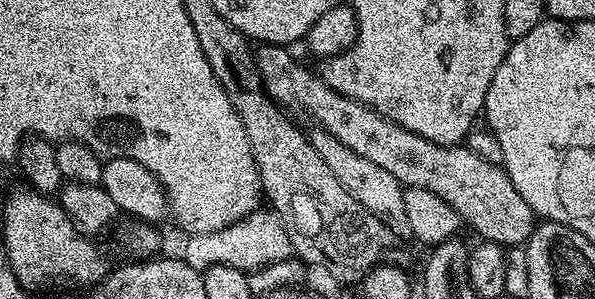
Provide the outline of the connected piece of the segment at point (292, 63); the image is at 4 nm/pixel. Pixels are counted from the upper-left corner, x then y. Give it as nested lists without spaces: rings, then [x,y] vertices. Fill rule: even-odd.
[[[274,44],[262,45],[257,52],[259,73],[263,79],[263,91],[280,108],[290,110],[292,113],[299,112],[304,108],[319,123],[316,125],[322,131],[337,138],[337,142],[341,142],[341,146],[349,146],[349,150],[353,150],[353,154],[361,154],[361,158],[369,158],[369,162],[381,166],[381,170],[389,170],[389,174],[393,174],[393,178],[397,178],[400,184],[407,188],[433,190],[433,194],[437,194],[437,198],[445,198],[445,202],[449,202],[449,206],[453,206],[453,210],[459,212],[460,221],[466,227],[468,224],[479,235],[480,241],[488,240],[504,246],[526,245],[527,239],[537,227],[537,217],[535,211],[529,206],[529,202],[525,202],[525,198],[521,198],[521,194],[517,194],[513,182],[507,176],[506,168],[489,163],[466,146],[434,144],[429,142],[429,138],[421,138],[421,134],[413,134],[413,130],[405,130],[387,116],[382,116],[369,106],[333,90],[322,75],[315,73],[314,76],[305,65],[298,64],[287,52],[290,51],[286,47]]]

